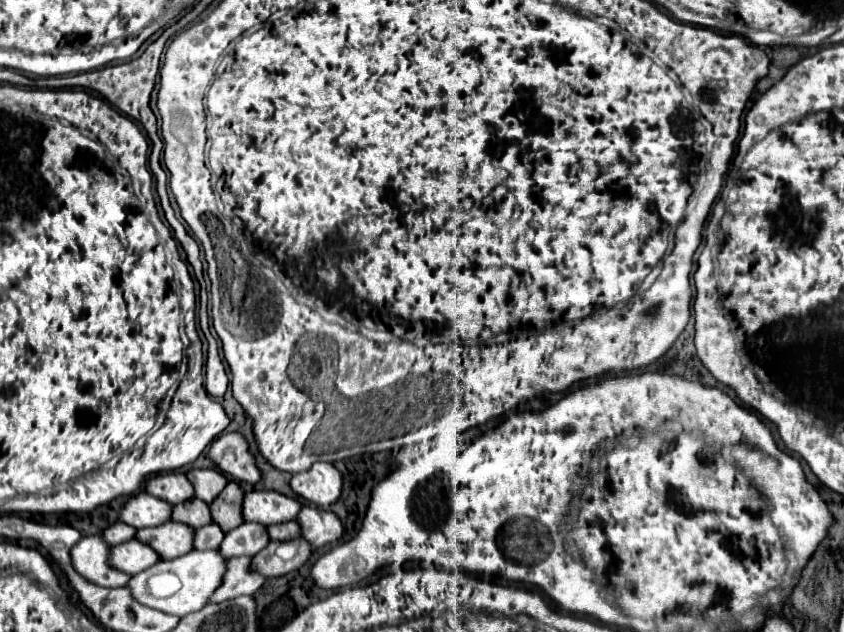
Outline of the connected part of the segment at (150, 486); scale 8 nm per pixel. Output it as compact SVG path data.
M177 472L159 474L159 476L149 478L145 484L145 492L155 498L167 500L169 504L179 504L193 496L193 488L189 480L185 478L185 474L177 474Z

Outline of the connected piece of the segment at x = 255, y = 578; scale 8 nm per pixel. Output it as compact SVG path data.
M231 558L227 562L227 574L223 576L223 586L211 594L211 604L219 604L237 596L253 594L265 584L265 576L249 570L251 558Z

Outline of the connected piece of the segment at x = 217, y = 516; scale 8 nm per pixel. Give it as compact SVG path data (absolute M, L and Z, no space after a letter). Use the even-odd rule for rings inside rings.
M229 482L219 496L213 500L213 504L209 506L211 510L211 520L221 526L223 532L229 532L233 528L237 528L243 522L241 516L241 504L243 504L243 490L239 488L237 482Z

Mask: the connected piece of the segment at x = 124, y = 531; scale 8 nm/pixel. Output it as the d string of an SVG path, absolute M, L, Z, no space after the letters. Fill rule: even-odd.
M117 522L117 524L109 526L109 528L105 528L105 530L101 532L101 536L103 536L103 540L105 540L107 544L115 546L115 544L121 544L121 542L127 542L127 540L135 538L135 528L127 526L127 524L123 524L123 522Z

